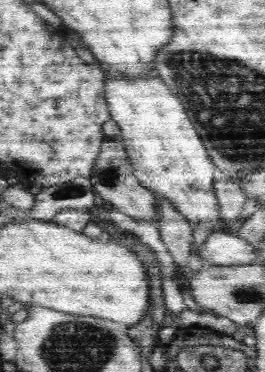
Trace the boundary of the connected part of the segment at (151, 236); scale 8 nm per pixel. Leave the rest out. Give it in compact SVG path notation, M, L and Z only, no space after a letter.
M122 214L121 228L131 232L154 251L157 255L156 259L160 263L161 273L167 275L168 268L172 268L172 264L175 262L166 245L162 242L159 228L153 222L138 222L127 214Z

